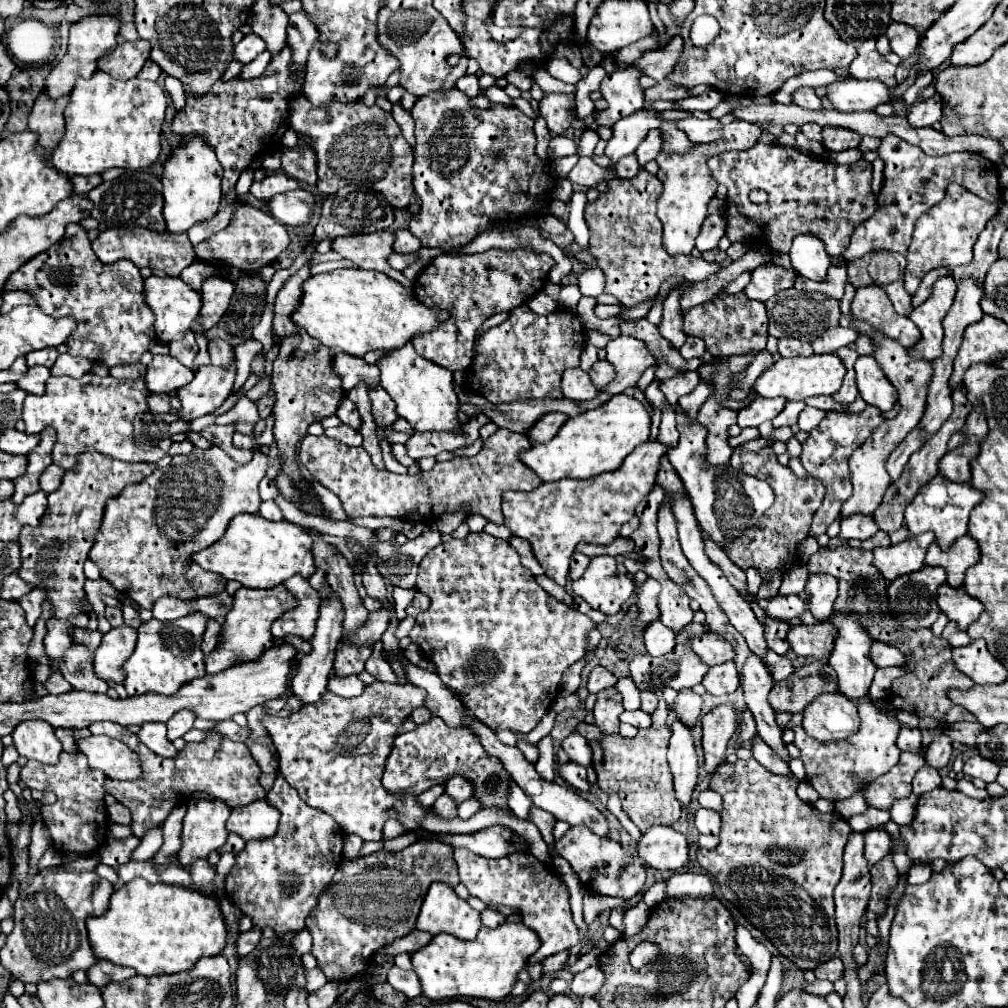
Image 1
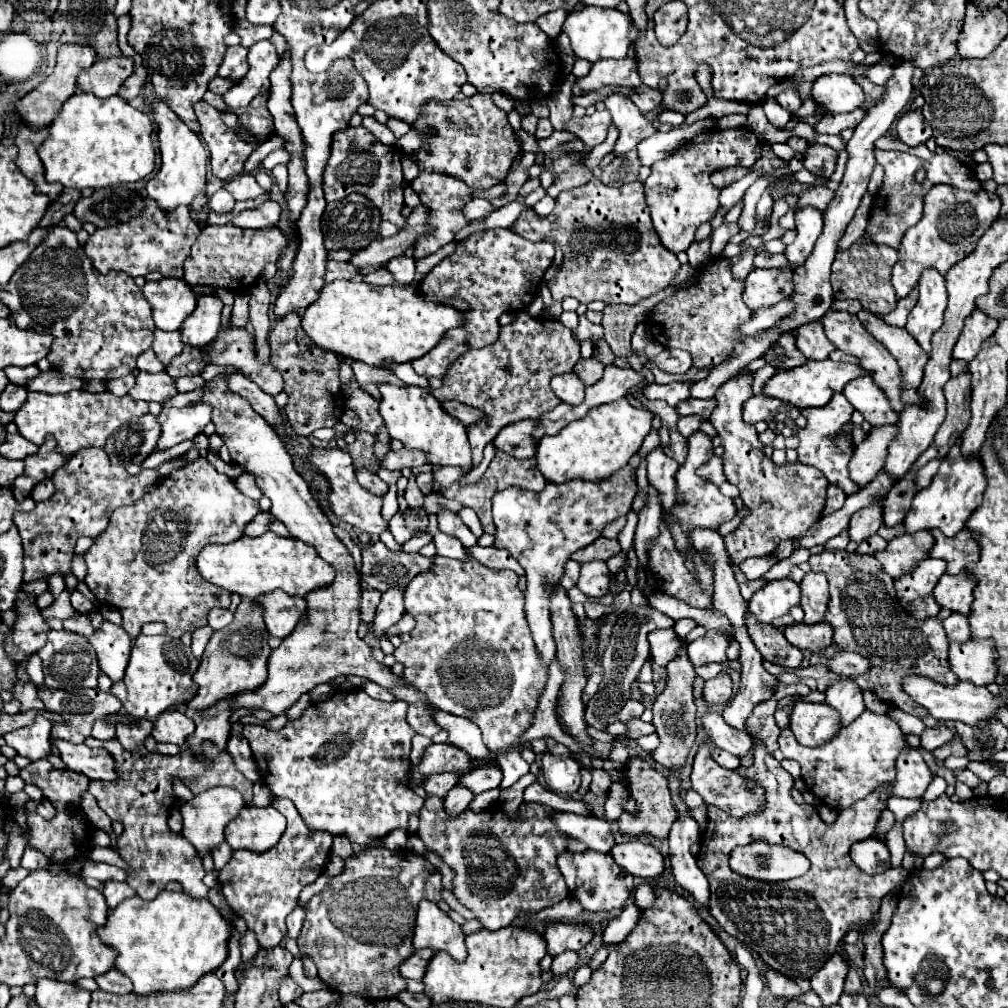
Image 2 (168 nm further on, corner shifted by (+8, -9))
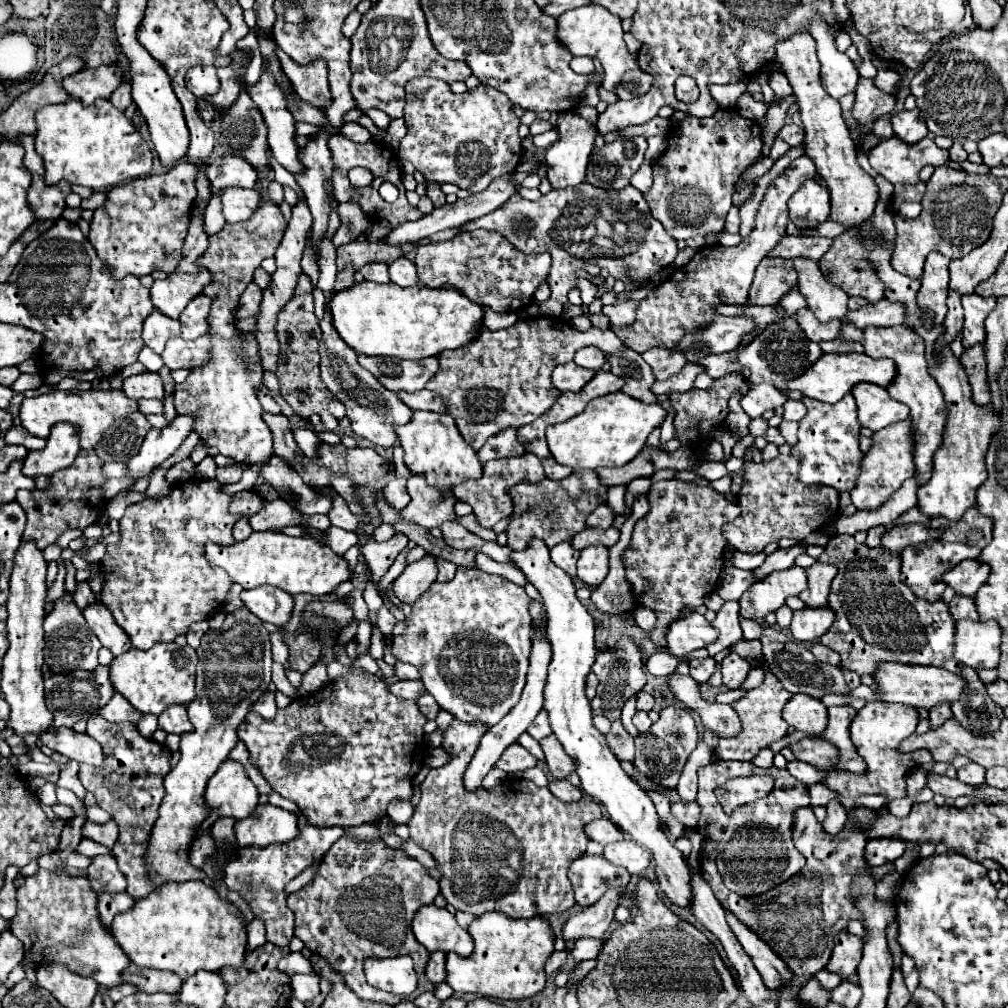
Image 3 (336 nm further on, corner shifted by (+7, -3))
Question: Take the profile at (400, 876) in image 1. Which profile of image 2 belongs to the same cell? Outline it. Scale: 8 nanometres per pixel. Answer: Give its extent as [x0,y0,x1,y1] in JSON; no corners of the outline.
[298,847,440,1001]

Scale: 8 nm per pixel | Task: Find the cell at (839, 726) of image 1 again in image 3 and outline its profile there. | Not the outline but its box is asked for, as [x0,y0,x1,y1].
[783,695,827,735]

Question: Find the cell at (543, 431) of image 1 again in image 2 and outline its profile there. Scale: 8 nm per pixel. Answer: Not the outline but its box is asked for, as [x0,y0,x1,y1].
[494,421,536,459]

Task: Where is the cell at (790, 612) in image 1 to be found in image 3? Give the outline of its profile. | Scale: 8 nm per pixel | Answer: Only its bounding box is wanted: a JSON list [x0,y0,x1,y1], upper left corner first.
[739,565,807,621]

